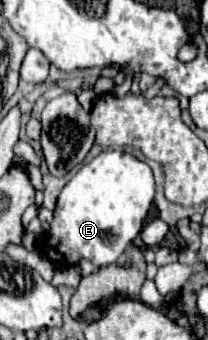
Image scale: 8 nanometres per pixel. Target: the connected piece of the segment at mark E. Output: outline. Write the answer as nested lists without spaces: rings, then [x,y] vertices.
[[[103,151],[91,163],[85,163],[63,187],[51,231],[47,235],[47,255],[55,263],[73,265],[81,257],[97,267],[107,267],[139,235],[143,221],[155,197],[153,171],[131,153]]]

